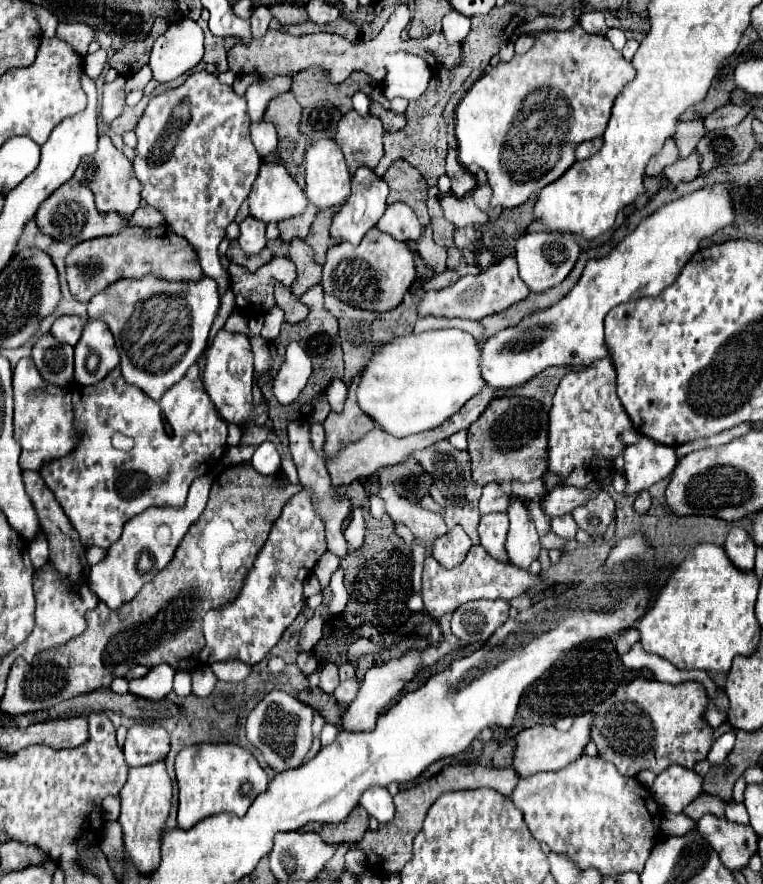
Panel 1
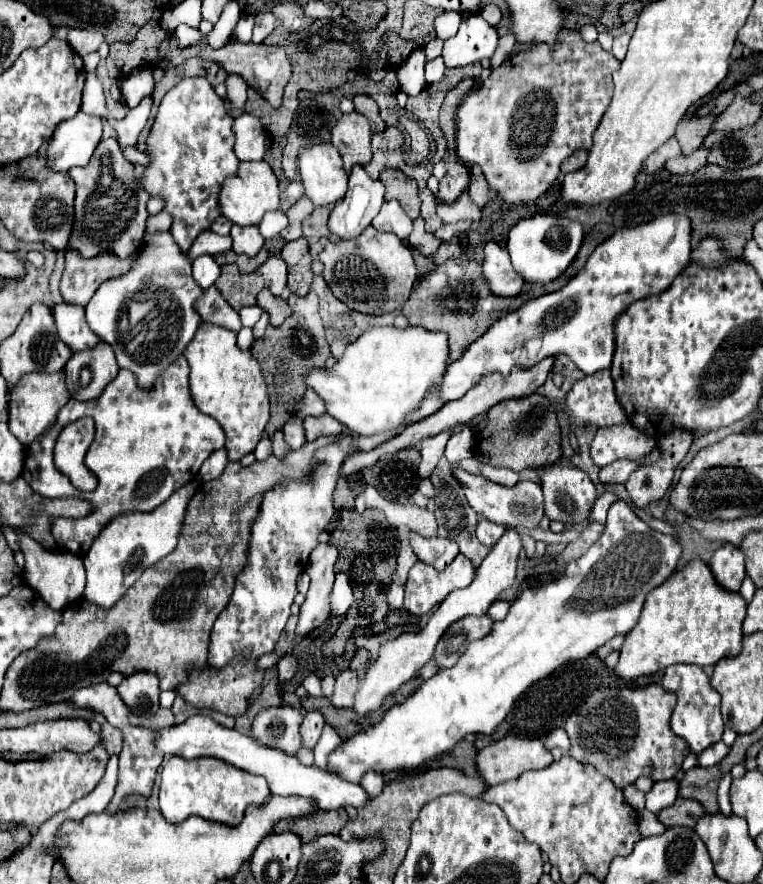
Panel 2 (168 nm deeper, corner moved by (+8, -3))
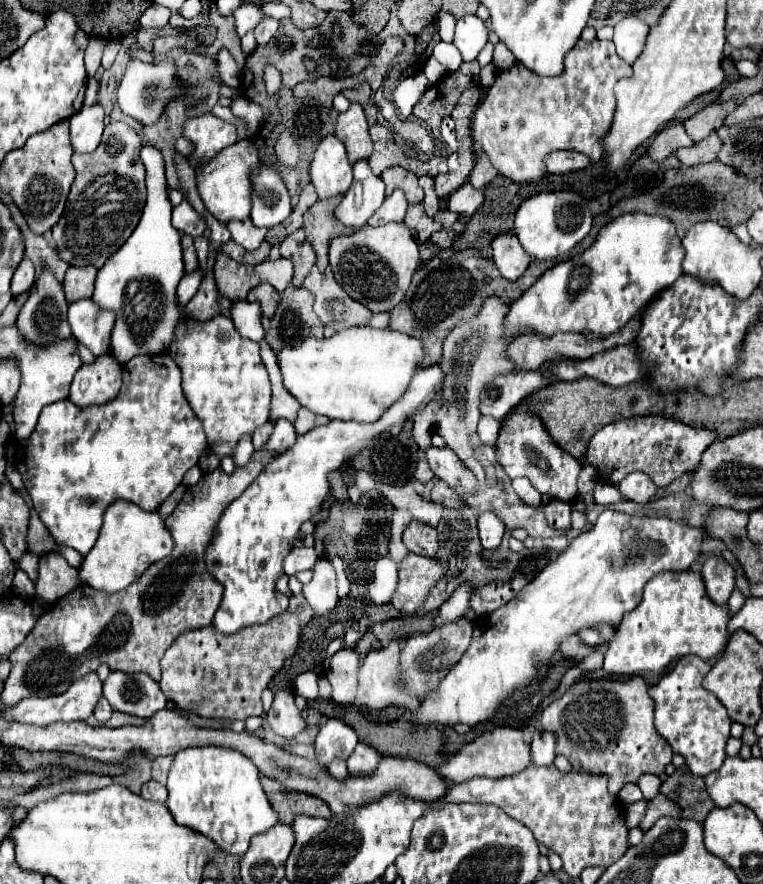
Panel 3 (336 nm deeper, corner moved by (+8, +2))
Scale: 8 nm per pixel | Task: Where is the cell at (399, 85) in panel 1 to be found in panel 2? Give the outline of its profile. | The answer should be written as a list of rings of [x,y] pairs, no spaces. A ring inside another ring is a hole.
[[[419,47],[409,55],[409,59],[401,67],[397,67],[401,91],[411,97],[419,95],[427,87],[423,71],[425,71],[425,51]]]

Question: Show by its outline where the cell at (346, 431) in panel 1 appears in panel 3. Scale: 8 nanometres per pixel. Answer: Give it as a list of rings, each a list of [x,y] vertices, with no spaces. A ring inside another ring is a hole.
[[[301,408],[299,418],[297,418],[297,422],[295,422],[295,430],[297,430],[297,434],[307,434],[309,430],[313,430],[313,428],[317,428],[317,426],[323,426],[323,424],[327,424],[327,422],[329,422],[329,418],[319,416],[319,414],[313,414],[311,410]]]

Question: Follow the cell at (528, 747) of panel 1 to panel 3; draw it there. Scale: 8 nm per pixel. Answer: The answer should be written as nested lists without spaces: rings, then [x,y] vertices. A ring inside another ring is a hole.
[[[497,728],[493,732],[485,732],[485,734],[477,736],[471,744],[465,744],[457,754],[453,754],[447,760],[445,766],[437,768],[437,772],[443,778],[451,780],[453,784],[461,784],[475,776],[487,776],[487,778],[511,776],[511,774],[525,770],[529,764],[533,764],[531,746],[523,740],[523,734],[513,728]]]

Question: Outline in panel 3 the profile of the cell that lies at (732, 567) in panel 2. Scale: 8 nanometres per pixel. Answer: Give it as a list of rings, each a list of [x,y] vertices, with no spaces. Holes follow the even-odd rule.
[[[709,556],[701,574],[709,598],[715,604],[725,604],[735,590],[735,568],[723,556]]]

